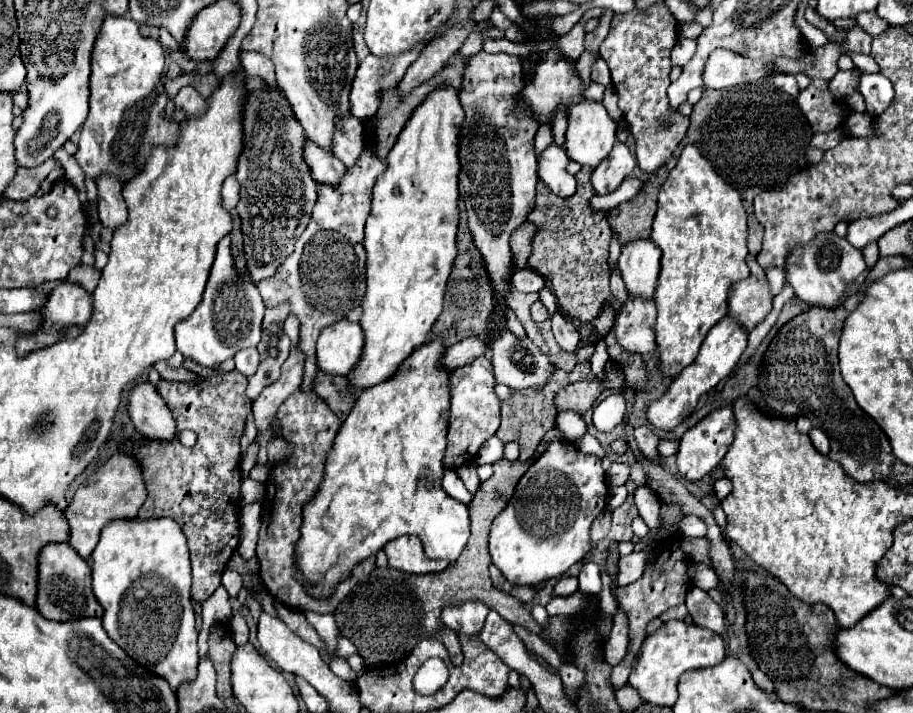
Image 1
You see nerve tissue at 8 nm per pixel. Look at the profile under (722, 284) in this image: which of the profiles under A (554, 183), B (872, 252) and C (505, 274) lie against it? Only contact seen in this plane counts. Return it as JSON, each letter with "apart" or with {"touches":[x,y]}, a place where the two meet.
{"A":"apart","B":"apart","C":"apart"}

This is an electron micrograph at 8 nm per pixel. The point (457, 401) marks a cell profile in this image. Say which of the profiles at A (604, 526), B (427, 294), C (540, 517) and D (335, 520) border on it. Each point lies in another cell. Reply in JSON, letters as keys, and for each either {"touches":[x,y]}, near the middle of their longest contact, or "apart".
{"A":"apart","B":"apart","C":"apart","D":{"touches":[448,419]}}

